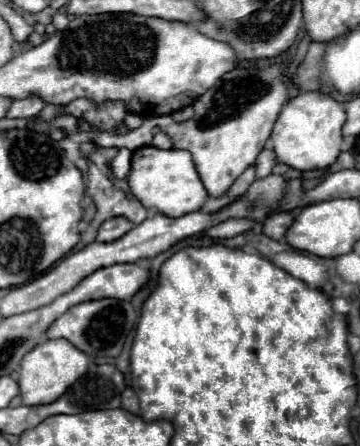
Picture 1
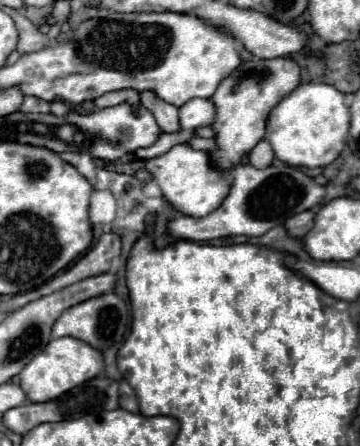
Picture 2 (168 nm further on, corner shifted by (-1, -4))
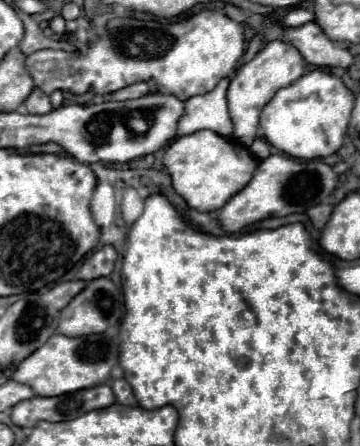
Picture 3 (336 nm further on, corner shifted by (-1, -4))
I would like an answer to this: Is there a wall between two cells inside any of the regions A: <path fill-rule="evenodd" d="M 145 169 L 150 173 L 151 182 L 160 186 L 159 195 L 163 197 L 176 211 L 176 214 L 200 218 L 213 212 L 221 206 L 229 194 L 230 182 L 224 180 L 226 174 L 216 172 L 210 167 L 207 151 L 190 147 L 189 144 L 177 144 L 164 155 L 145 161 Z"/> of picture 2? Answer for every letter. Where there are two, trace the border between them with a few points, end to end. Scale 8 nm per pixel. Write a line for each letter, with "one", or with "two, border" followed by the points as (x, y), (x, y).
A: one

